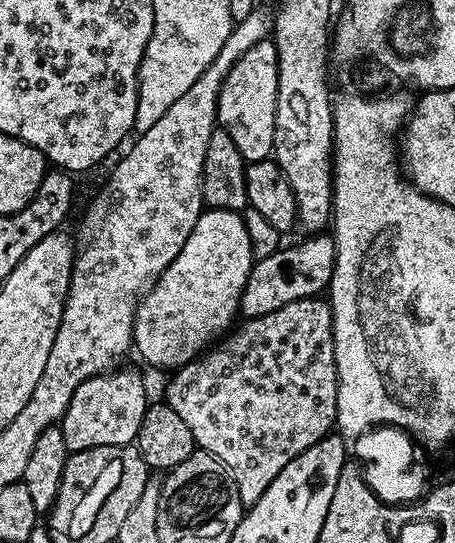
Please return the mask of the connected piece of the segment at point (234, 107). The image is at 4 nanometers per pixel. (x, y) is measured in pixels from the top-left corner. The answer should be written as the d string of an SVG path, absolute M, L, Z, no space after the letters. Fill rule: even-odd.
M272 39L255 43L255 47L243 51L235 67L227 71L227 79L223 79L217 100L217 123L223 131L227 131L227 135L231 135L235 147L239 147L239 155L243 155L246 163L272 158L278 83L277 48Z

